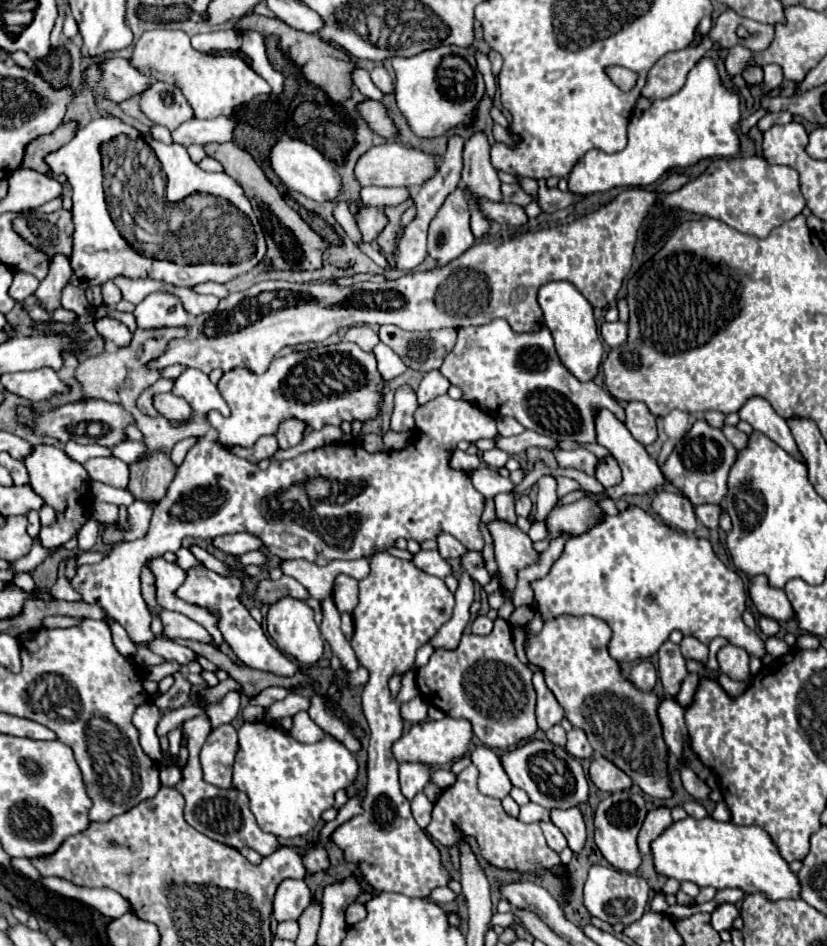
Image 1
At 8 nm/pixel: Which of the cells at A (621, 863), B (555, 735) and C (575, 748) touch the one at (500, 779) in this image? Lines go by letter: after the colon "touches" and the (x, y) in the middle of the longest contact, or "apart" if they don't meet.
A: apart
B: apart
C: apart

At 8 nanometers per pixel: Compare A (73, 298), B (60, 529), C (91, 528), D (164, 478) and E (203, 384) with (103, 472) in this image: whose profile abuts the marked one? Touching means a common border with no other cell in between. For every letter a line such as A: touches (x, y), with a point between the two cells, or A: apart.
A: apart
B: touches (86, 471)
C: apart
D: touches (128, 475)
E: apart

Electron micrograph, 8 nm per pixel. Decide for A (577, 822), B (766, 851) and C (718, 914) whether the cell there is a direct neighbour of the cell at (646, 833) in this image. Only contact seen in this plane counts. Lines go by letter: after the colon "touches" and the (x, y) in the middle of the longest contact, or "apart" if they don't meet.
A: apart
B: touches (657, 836)
C: apart

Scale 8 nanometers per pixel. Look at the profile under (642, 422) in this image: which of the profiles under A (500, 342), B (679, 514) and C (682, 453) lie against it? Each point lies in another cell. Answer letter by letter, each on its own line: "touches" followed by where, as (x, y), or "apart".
A: touches (624, 413)
B: apart
C: apart

